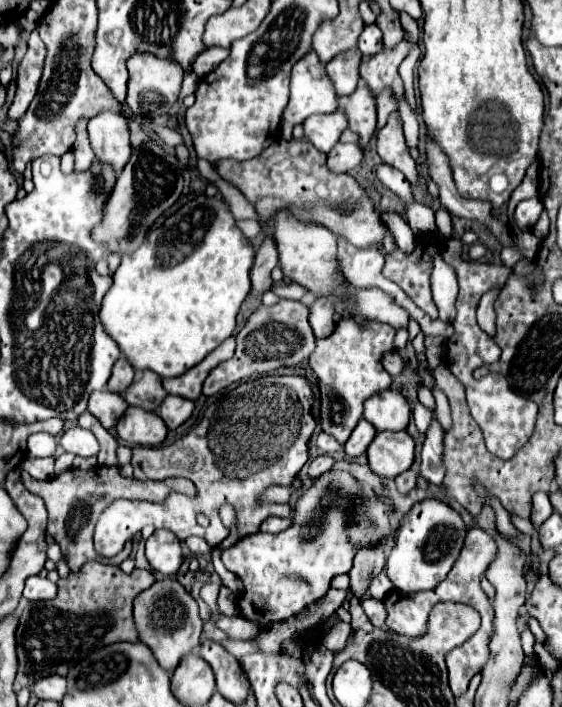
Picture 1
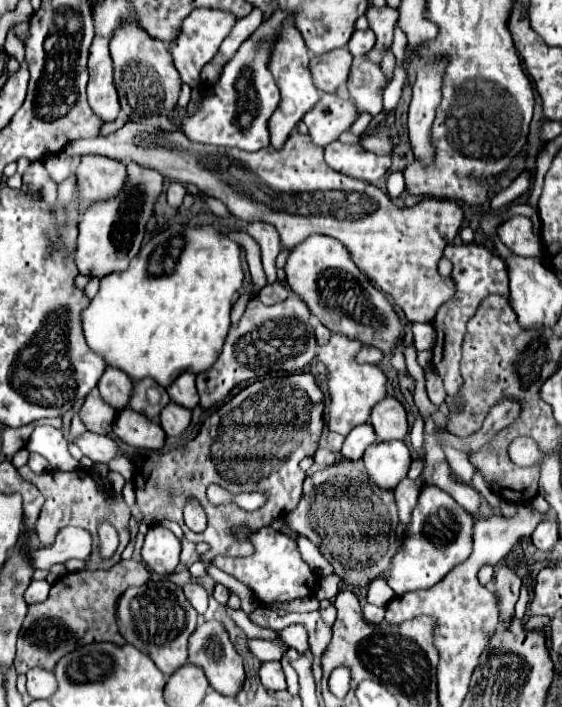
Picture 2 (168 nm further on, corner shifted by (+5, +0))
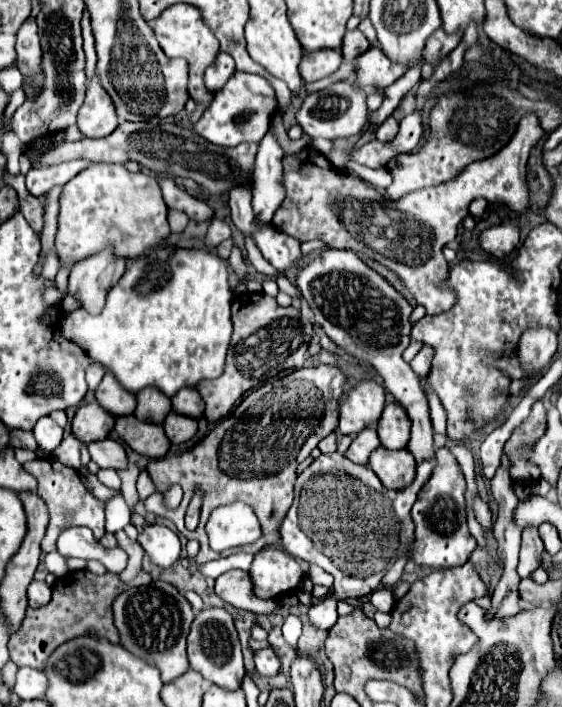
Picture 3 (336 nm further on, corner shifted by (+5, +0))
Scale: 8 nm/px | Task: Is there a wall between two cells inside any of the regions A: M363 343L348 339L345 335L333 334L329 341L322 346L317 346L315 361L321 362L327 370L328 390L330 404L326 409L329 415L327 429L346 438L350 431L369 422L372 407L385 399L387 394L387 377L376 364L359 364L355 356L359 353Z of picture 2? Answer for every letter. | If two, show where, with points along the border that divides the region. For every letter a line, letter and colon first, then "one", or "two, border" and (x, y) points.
A: one

